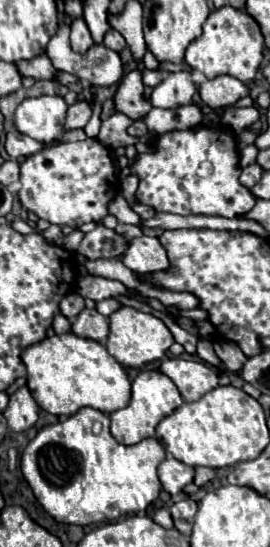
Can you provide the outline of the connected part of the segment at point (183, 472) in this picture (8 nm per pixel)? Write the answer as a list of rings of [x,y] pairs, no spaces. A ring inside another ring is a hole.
[[[166,456],[166,460],[158,466],[158,476],[160,476],[160,482],[162,482],[162,488],[176,496],[184,490],[186,484],[192,482],[194,478],[194,468],[192,466],[186,466],[182,462],[178,462],[174,456]]]

